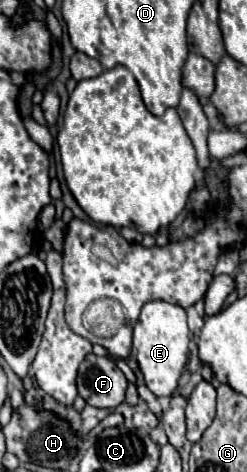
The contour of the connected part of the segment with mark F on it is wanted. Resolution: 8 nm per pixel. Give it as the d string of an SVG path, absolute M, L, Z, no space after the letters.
M87 354L79 366L77 390L95 408L115 408L125 400L127 378L119 366L95 354Z

